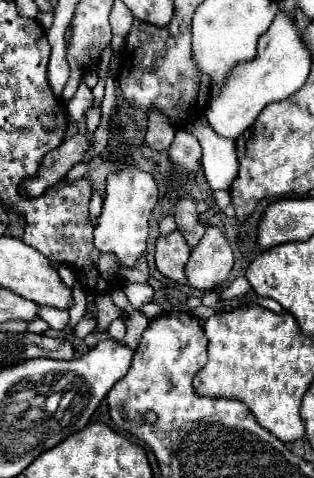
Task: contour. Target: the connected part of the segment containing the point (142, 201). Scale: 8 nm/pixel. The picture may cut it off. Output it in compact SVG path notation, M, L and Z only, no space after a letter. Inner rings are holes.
M131 164L121 172L109 174L107 192L103 198L103 212L93 232L93 246L103 254L113 254L121 266L133 268L133 264L145 254L149 238L149 216L157 200L159 190L151 174L145 174Z

